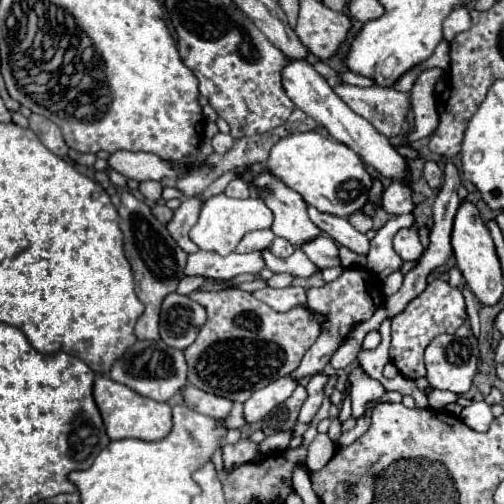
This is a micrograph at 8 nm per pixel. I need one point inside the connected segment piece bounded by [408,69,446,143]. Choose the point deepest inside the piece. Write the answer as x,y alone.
423,104

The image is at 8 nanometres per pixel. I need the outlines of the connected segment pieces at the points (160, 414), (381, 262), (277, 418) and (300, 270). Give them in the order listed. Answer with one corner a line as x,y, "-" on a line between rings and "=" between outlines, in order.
98,375
94,381
94,399
102,413
106,433
112,441
116,439
142,439
142,441
160,441
172,429
172,409
168,403
158,403
154,399
142,397
126,385
112,381
106,375
=
398,215
396,219
388,219
384,227
376,231
376,237
370,241
368,251
368,269
372,269
376,275
390,275
402,267
402,259
392,249
392,237
402,227
412,227
414,215
=
298,385
294,389
294,393
278,409
274,409
270,415
264,417
262,431
266,435
274,435
274,433
280,433
280,431
290,431
296,423
298,411
300,411
304,401
306,401
306,389
304,389
304,385
=
264,249
262,251
262,259
266,263
266,267
272,271
272,273
290,273
294,277
310,277
312,273
318,271
318,267
300,251
296,249
290,257
286,259
280,259
280,257
274,257
270,253
270,249

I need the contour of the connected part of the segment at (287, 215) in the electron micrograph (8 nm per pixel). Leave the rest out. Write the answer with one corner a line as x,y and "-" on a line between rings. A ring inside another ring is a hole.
262,171
254,177
254,185
258,189
270,189
270,193
254,193
260,197
266,207
274,213
272,231
278,237
288,239
294,247
312,241
320,235
320,229
310,221
306,211
306,201
300,193
288,189
276,175
270,171

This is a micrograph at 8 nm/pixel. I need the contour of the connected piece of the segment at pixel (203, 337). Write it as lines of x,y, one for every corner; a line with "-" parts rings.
240,289
212,293
194,291
190,293
190,299
206,309
208,321
200,329
198,339
184,349
188,383
206,393
238,403
244,403
254,391
266,387
278,377
290,375
318,339
322,323
326,321
320,313
302,305
296,305
294,311
278,313
266,303
254,299
252,293

